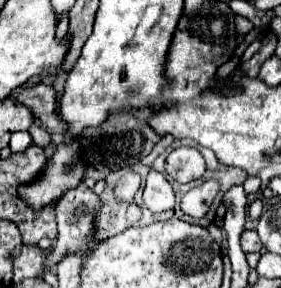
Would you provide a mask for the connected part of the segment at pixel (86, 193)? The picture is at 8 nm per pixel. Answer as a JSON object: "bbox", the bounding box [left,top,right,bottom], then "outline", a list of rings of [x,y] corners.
{"bbox":[44,185,98,269],"outline":[[[78,185],[64,193],[56,207],[56,219],[58,219],[58,237],[52,245],[52,251],[46,255],[44,267],[50,269],[58,263],[64,253],[76,253],[80,249],[86,249],[92,245],[92,217],[96,215],[98,197],[92,189],[86,185]]]}

